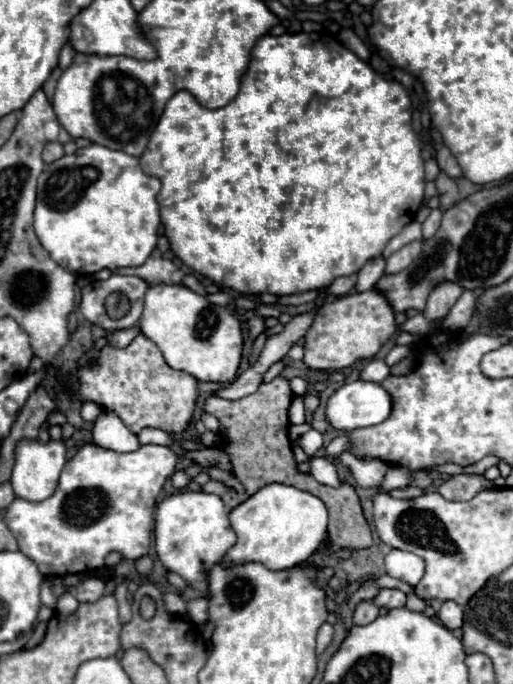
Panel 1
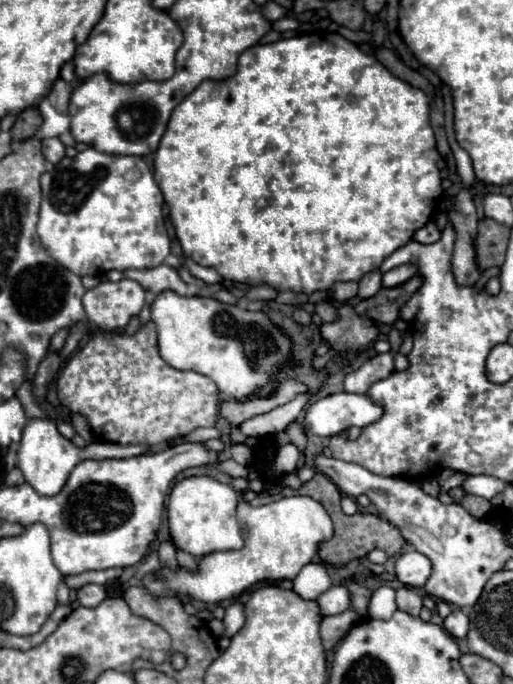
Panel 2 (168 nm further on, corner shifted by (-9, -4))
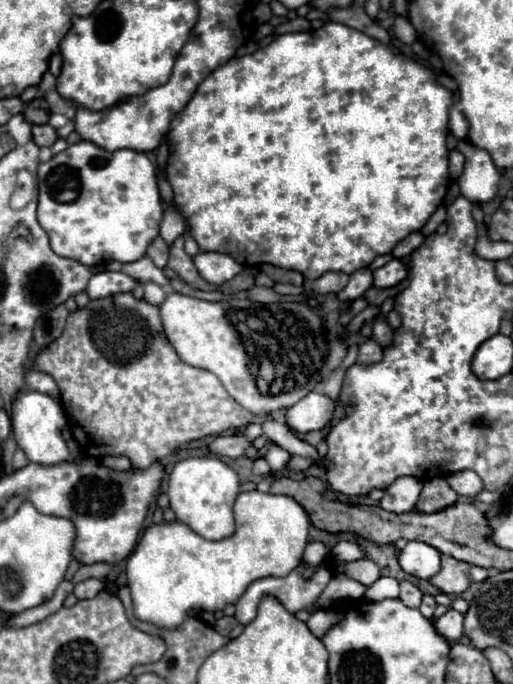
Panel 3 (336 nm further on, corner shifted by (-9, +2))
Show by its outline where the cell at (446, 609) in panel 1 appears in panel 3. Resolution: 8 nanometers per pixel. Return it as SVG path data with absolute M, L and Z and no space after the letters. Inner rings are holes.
M449 609L435 623L437 633L441 633L447 641L457 641L463 635L463 615L459 611Z

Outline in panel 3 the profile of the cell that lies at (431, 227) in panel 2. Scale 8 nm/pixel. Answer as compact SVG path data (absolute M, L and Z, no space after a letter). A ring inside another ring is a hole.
M415 231L415 233L411 233L409 237L405 237L405 239L393 249L393 255L395 255L397 259L403 259L403 257L407 257L413 249L417 249L419 245L423 245L423 241L425 241L425 235L423 235L421 231Z

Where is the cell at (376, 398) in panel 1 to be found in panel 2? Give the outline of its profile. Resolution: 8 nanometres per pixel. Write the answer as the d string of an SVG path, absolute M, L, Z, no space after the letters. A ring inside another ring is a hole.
M335 393L311 403L305 411L305 427L319 437L339 435L351 425L365 427L381 417L383 409L367 395Z

